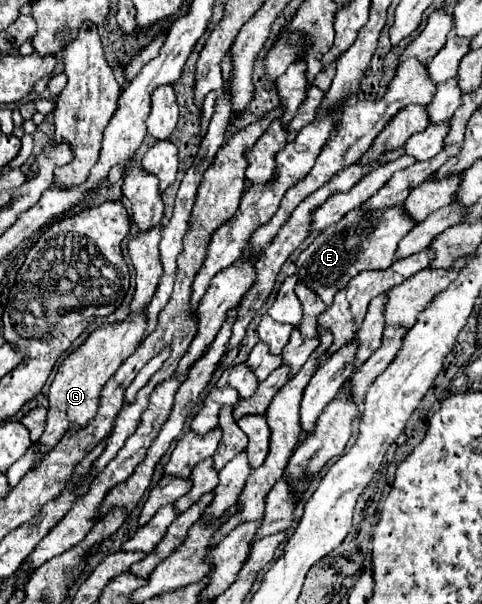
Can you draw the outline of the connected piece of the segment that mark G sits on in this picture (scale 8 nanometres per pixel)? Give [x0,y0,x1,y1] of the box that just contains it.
[33,316,147,468]

